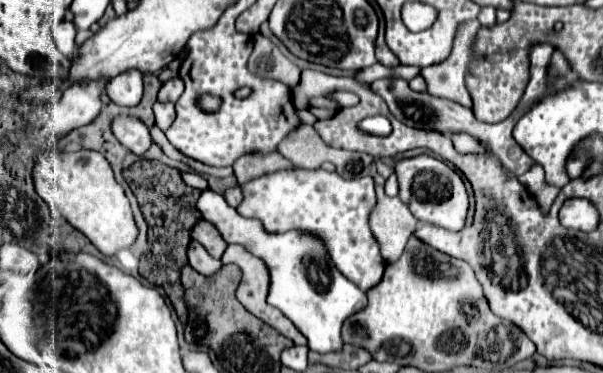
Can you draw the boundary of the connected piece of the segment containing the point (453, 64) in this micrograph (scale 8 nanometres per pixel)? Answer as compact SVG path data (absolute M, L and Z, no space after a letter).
M477 19L465 21L461 29L457 29L457 37L453 39L453 53L443 63L425 67L421 75L427 81L427 91L433 93L433 97L445 97L451 101L457 101L459 105L471 107L471 97L465 89L465 73L469 67L469 61L473 59L473 39L481 23Z

